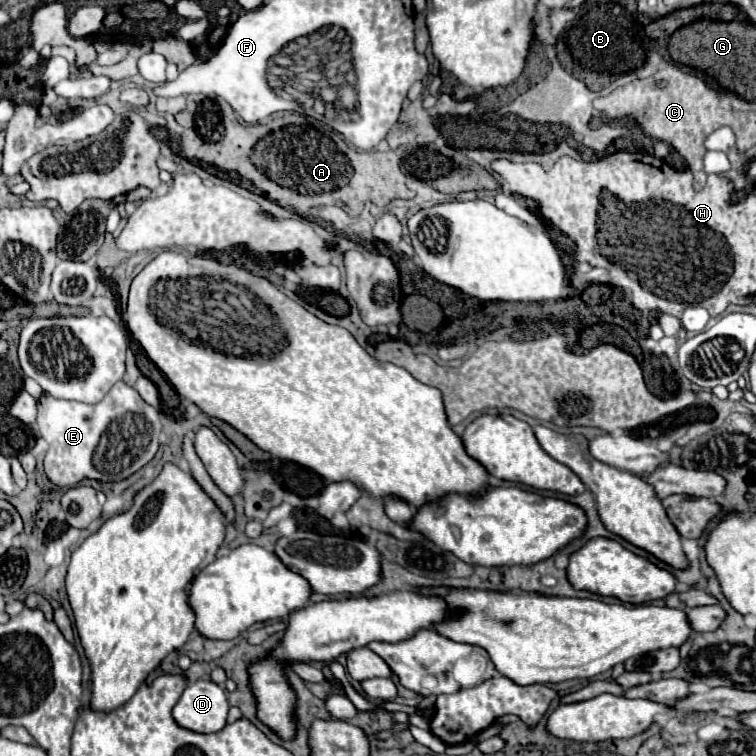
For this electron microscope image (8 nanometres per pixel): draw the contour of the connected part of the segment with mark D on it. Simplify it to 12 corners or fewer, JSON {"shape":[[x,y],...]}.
{"shape":[[210,679],[190,683],[174,721],[194,733],[226,725],[228,699]]}

